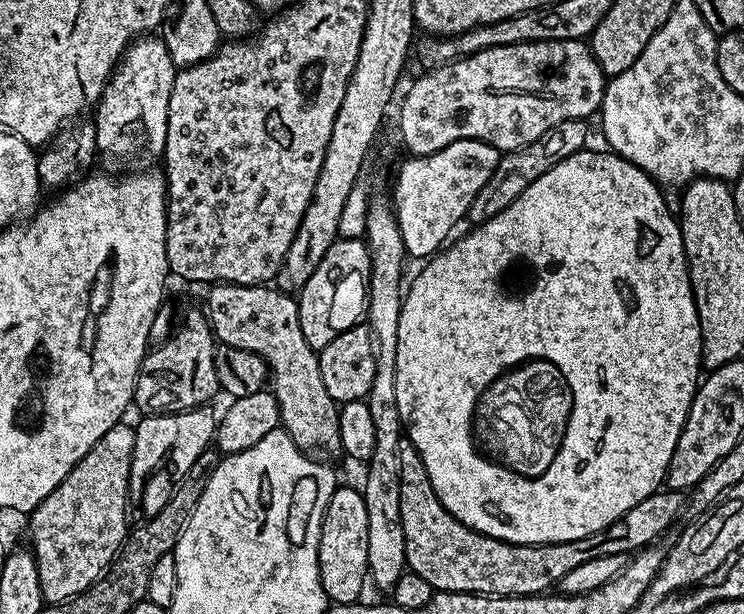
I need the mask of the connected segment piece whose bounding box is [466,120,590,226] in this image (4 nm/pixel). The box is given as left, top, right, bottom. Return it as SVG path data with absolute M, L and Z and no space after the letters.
M588 120L558 122L558 126L546 130L546 134L542 134L542 138L538 138L532 144L519 148L516 152L503 153L494 174L490 174L490 182L486 182L482 190L478 190L474 202L468 207L467 223L470 222L469 225L475 226L494 218L494 214L506 210L506 206L510 206L510 202L514 202L514 198L518 198L518 194L522 194L522 190L530 186L530 182L542 178L546 170L570 158L570 154L585 151L587 144L584 143L588 140L588 126L590 126Z

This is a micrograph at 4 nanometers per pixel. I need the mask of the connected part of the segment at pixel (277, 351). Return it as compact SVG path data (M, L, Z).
M216 282L207 289L208 292L208 308L206 307L206 316L212 325L212 331L220 344L229 344L235 348L242 350L250 350L254 354L258 354L268 364L268 374L270 377L270 391L277 398L278 410L280 411L280 424L283 431L287 432L288 437L298 445L302 450L312 450L308 448L336 448L340 442L340 410L334 398L330 398L330 393L326 391L326 385L322 382L322 370L320 369L320 357L317 349L310 346L310 342L306 342L306 338L302 334L302 322L300 321L300 305L295 295L282 292L275 286L268 284L225 284Z

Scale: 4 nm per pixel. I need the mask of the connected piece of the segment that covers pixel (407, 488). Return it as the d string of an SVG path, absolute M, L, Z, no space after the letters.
M407 440L398 442L398 479L402 481L402 534L406 542L405 565L414 573L422 574L438 592L477 592L487 596L535 596L559 585L570 570L590 562L590 558L606 558L606 554L628 556L655 545L656 540L686 508L686 496L680 490L658 490L650 498L642 498L638 506L626 510L622 518L610 522L586 538L557 544L511 544L490 538L467 528L434 494L430 474L422 462L422 454Z

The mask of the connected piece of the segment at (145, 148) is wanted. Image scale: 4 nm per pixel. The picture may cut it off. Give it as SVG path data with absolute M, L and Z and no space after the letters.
M145 34L133 39L124 49L120 62L106 82L104 93L94 106L94 123L96 125L96 150L101 157L121 164L121 169L136 170L141 166L152 166L164 155L166 146L166 130L170 118L170 90L174 90L174 78L177 74L176 63L170 58L170 50L163 39L156 34Z

